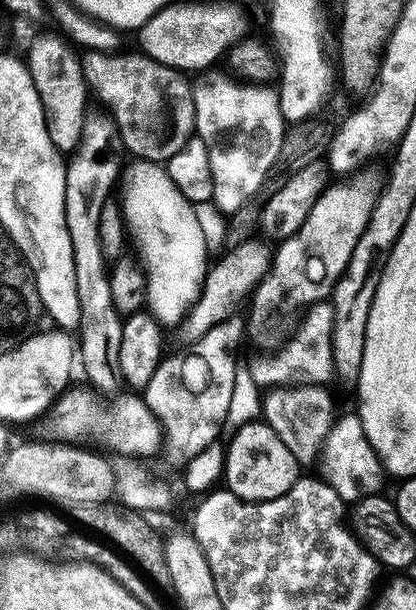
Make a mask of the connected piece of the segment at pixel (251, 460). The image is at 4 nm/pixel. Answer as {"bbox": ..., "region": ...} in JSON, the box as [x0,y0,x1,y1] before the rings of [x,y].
{"bbox":[223,421,299,502],"region":[[[265,421],[244,422],[232,433],[233,439],[225,446],[225,472],[223,475],[224,485],[231,493],[239,496],[245,502],[266,502],[283,496],[296,484],[299,477],[299,464],[295,460],[295,456],[291,456],[287,444],[283,444],[283,440],[279,440],[279,436],[275,436],[275,432]]]}

